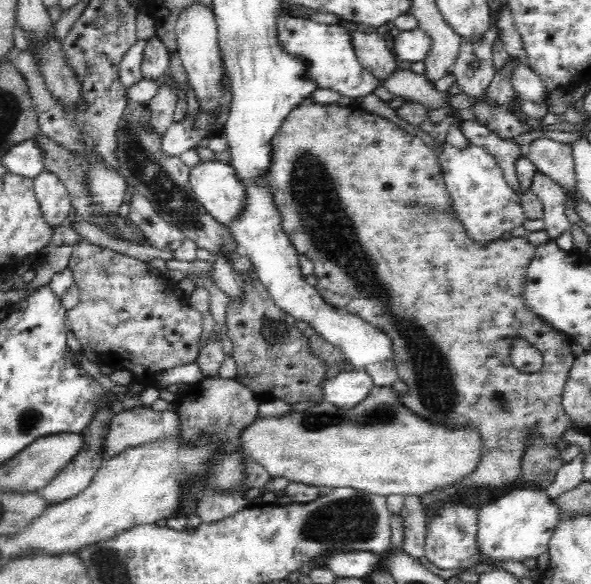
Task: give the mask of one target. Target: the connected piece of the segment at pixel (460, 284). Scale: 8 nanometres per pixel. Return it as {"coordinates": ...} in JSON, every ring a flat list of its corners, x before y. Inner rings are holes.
{"coordinates":[[311,95,303,98,295,108,291,108,286,119,283,120,279,130,271,138,271,165,267,168,267,174,261,176,263,187,269,189,273,197,275,207,279,211,282,220,282,229,287,233,291,243,298,254,304,254,313,261,314,274,318,284,316,288,319,294,327,301,327,304,336,309,358,316,365,322,387,334,392,342,392,352,397,365,398,378,403,380,409,391,399,394,397,400,405,405,415,415,425,420,431,420,432,424,447,425,447,428,475,428,484,442,482,458,478,468,471,475,459,478,455,484,449,487,436,489,427,495,418,497,422,505,423,513,429,508,437,506,441,500,464,494,471,490,496,490,507,487,510,489,518,477,523,476,523,456,527,452,527,446,533,438,540,438,542,442,555,446,563,440,565,432,575,428,572,420,567,416,562,403,562,392,566,385,569,371,575,362,571,345,573,342,562,332,554,330,540,316,524,306,522,300,523,280,526,280,526,268,536,248,525,238,512,237,508,240,497,239,491,243,474,242,468,238,465,228,456,218,454,210,450,210,451,200,446,192,446,183,443,173,440,171,439,159,431,153,431,150,421,141,421,138,403,131,395,123,381,115,364,110,358,104,341,107,339,103,326,106,313,100],[517,339,525,339,527,343,535,347,543,355,541,370,537,372,521,372,515,368,510,359,512,344]]}

